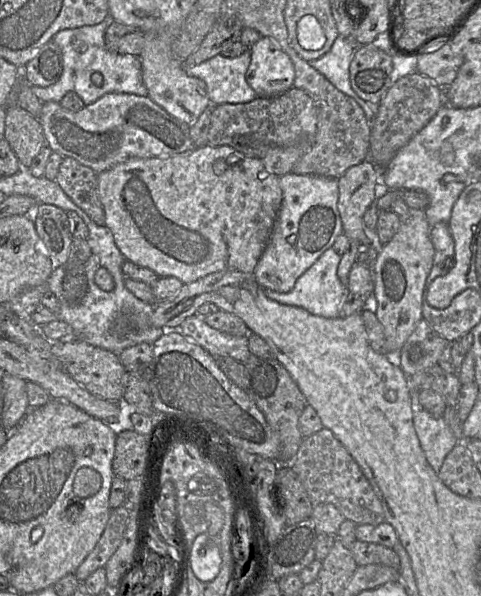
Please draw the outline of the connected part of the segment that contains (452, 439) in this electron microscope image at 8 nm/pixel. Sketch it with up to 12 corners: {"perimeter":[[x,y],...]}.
{"perimeter":[[410,384],[413,424],[437,473],[460,442],[443,417],[420,403]]}

